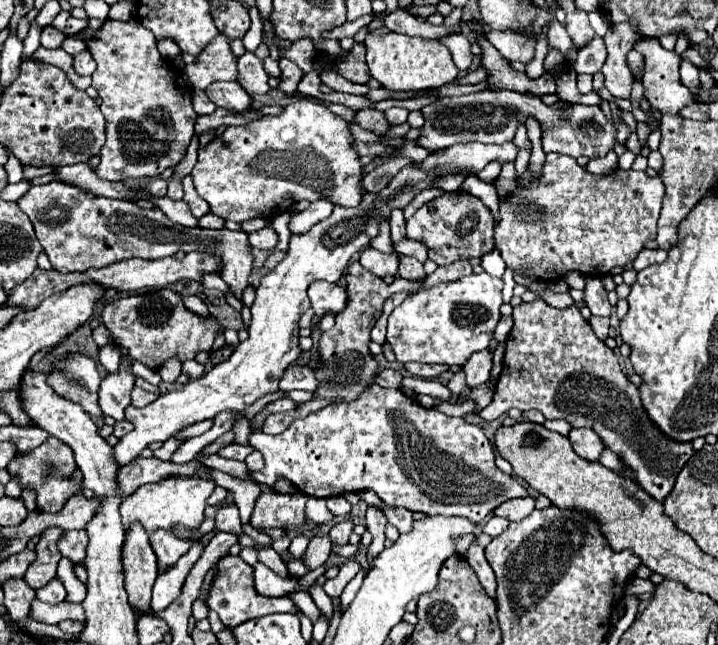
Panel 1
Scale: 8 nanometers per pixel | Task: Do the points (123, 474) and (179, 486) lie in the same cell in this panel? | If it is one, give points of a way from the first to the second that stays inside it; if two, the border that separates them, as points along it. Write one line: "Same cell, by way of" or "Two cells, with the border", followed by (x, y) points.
Two cells, with the border (125, 498), (135, 493), (142, 485), (161, 481), (166, 477), (174, 475), (190, 476), (197, 472), (203, 475), (206, 474)

